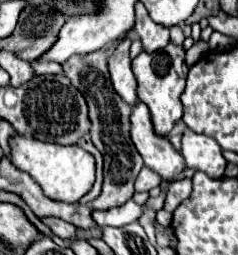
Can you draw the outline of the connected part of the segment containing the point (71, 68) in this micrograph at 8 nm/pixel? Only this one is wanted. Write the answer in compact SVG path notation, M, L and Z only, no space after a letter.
M99 49L87 55L75 55L63 63L65 75L71 79L73 87L77 87L89 105L89 119L91 119L91 141L105 157L105 181L101 195L93 201L95 209L111 209L117 205L127 203L133 197L133 183L135 191L151 191L153 187L159 187L161 177L153 173L149 167L143 167L143 159L139 151L133 147L133 141L129 139L129 115L131 107L113 91L113 85L109 83L109 67L107 67L107 51Z

